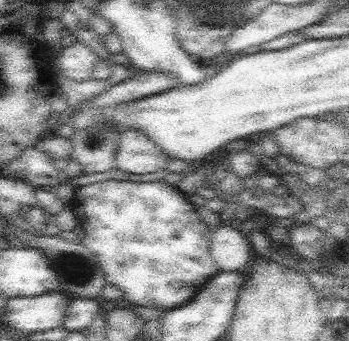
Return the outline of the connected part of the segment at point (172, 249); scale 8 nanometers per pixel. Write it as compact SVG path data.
M106 180L75 186L69 200L78 225L85 231L81 241L97 256L107 284L125 293L125 299L148 308L181 307L192 301L195 294L221 272L211 257L213 232L198 213L197 200L182 193L177 185L165 180L155 182Z

